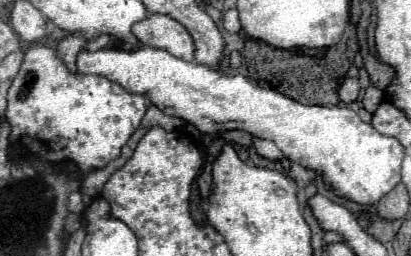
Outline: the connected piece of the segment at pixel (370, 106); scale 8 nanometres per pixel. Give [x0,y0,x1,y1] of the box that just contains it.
[363,84,385,114]

